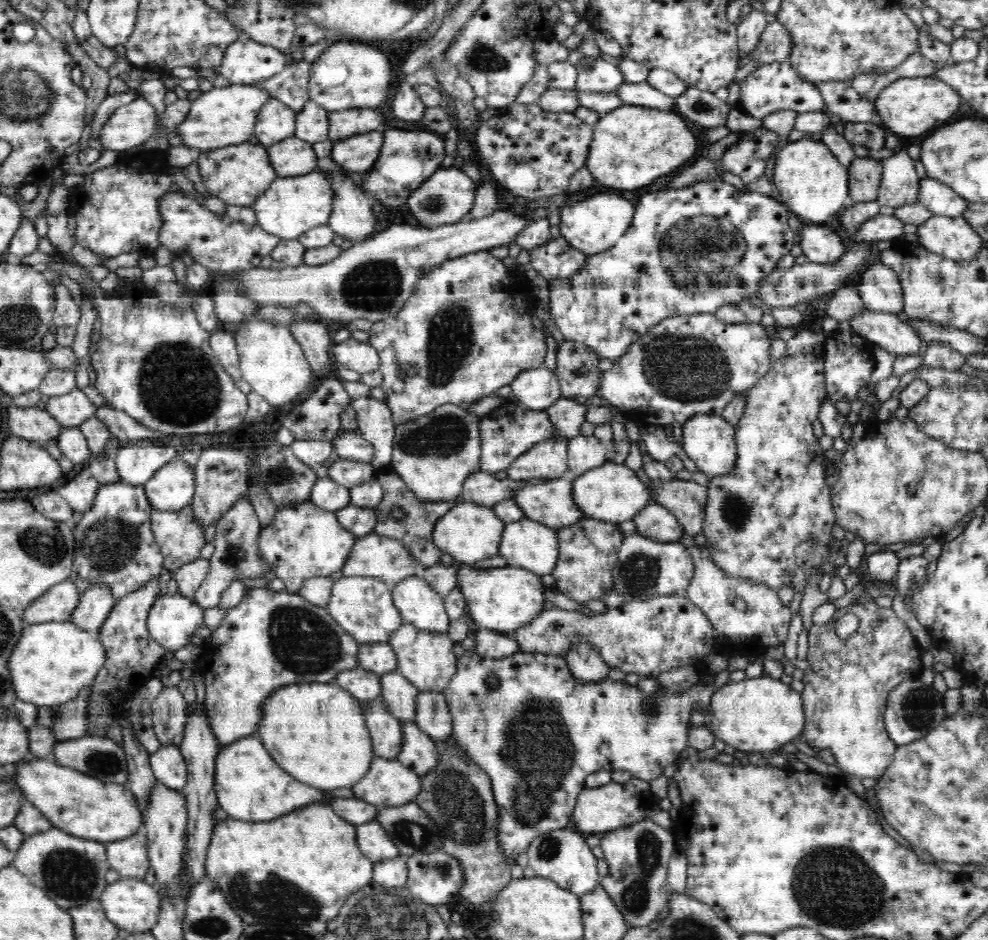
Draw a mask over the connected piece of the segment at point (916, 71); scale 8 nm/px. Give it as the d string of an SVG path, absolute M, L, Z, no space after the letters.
M921 53L912 54L892 70L878 75L874 85L869 89L869 96L878 96L882 89L899 78L930 77L934 76L936 70L938 69L932 60L928 60Z

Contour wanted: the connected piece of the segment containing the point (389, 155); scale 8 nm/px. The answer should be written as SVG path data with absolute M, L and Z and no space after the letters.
M388 126L380 129L384 133L384 142L378 160L372 170L366 173L363 192L372 200L386 206L406 206L406 199L420 188L421 181L426 181L436 170L442 168L444 137L432 131L392 130Z

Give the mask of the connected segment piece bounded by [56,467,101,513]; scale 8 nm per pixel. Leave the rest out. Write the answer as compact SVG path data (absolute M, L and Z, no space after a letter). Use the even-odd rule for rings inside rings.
M85 467L72 480L60 485L56 491L76 512L84 513L92 508L100 486L94 475Z

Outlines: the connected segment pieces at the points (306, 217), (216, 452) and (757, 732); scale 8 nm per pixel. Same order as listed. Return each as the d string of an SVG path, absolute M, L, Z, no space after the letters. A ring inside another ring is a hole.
M320 170L293 177L276 177L268 191L255 200L256 224L264 231L292 240L314 227L323 227L334 210L335 188L330 177Z
M206 448L193 467L195 472L195 495L191 505L193 519L204 529L228 514L240 499L247 496L250 470L248 470L248 456L242 450L232 448Z
M765 676L758 678L744 678L735 682L731 679L720 687L711 696L710 714L705 719L704 726L715 734L716 738L723 740L726 744L746 753L757 753L764 755L764 750L777 750L786 742L793 742L803 734L806 723L806 713L803 707L803 697L800 692L786 686L780 679Z

